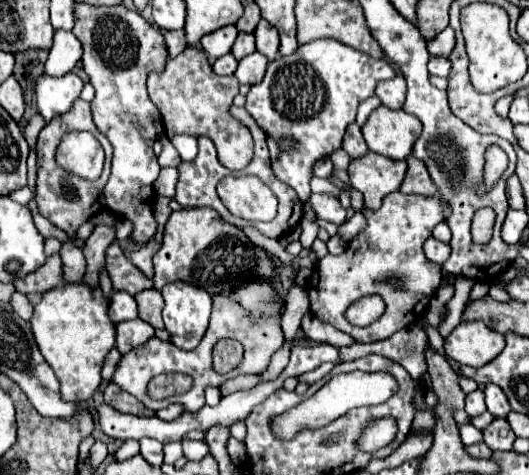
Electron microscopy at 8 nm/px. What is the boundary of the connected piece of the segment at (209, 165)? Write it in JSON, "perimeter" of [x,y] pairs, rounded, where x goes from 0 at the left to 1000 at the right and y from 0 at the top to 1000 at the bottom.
{"perimeter":[[[386,286],[374,291],[374,328],[371,328],[363,341],[348,341],[348,345],[340,345],[340,349],[336,349],[336,362],[340,362],[340,379],[336,379],[333,413],[329,413],[329,417],[336,421],[340,434],[348,434],[348,438],[393,434],[393,438],[405,438],[405,442],[408,442],[427,467],[435,467],[435,472],[442,472],[442,476],[476,472],[476,467],[465,467],[465,463],[446,459],[442,451],[435,451],[431,438],[420,429],[420,421],[416,421],[412,408],[408,408],[408,387],[412,387],[423,371],[431,371],[431,366],[439,366],[439,362],[435,362],[427,349],[416,345],[416,337],[412,337],[412,328],[408,328],[405,299],[401,299],[397,291],[386,291]]]}

